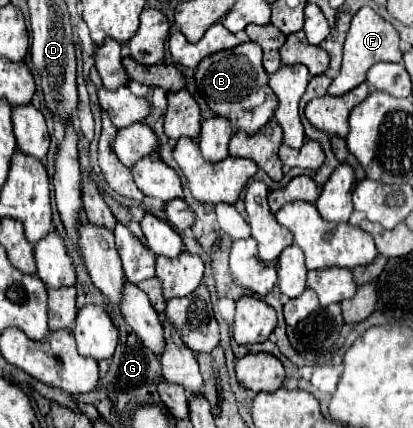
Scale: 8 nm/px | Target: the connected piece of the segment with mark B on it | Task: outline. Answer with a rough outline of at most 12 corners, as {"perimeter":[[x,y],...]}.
{"perimeter":[[254,42],[200,62],[214,114],[256,134],[278,108]]}

